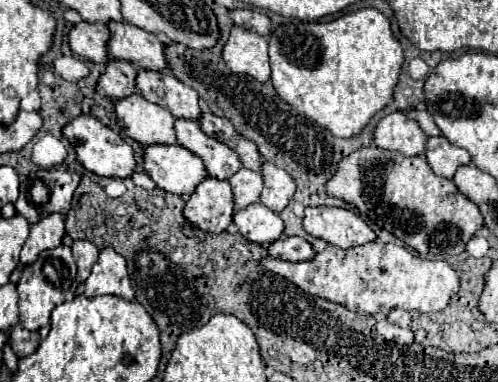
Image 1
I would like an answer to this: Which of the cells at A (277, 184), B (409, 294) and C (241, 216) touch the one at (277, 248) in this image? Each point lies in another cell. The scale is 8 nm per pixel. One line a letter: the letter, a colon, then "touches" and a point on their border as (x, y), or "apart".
A: apart
B: touches (291, 261)
C: touches (275, 240)

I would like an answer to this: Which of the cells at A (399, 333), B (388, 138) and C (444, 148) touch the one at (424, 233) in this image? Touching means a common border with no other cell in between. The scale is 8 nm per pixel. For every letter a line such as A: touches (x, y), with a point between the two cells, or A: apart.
A: apart
B: touches (397, 151)
C: touches (433, 172)

